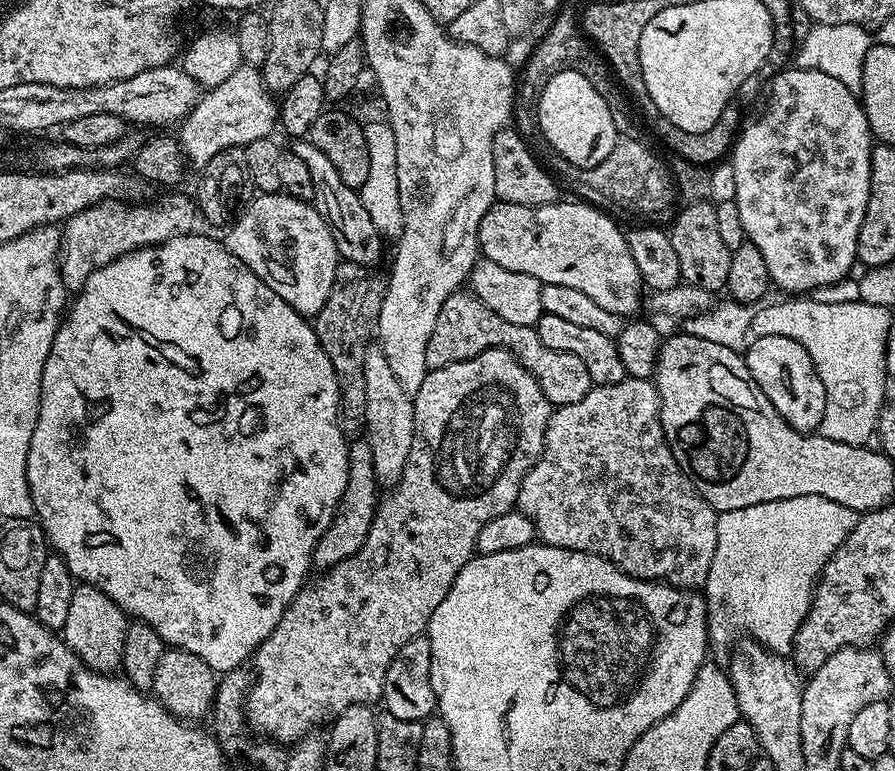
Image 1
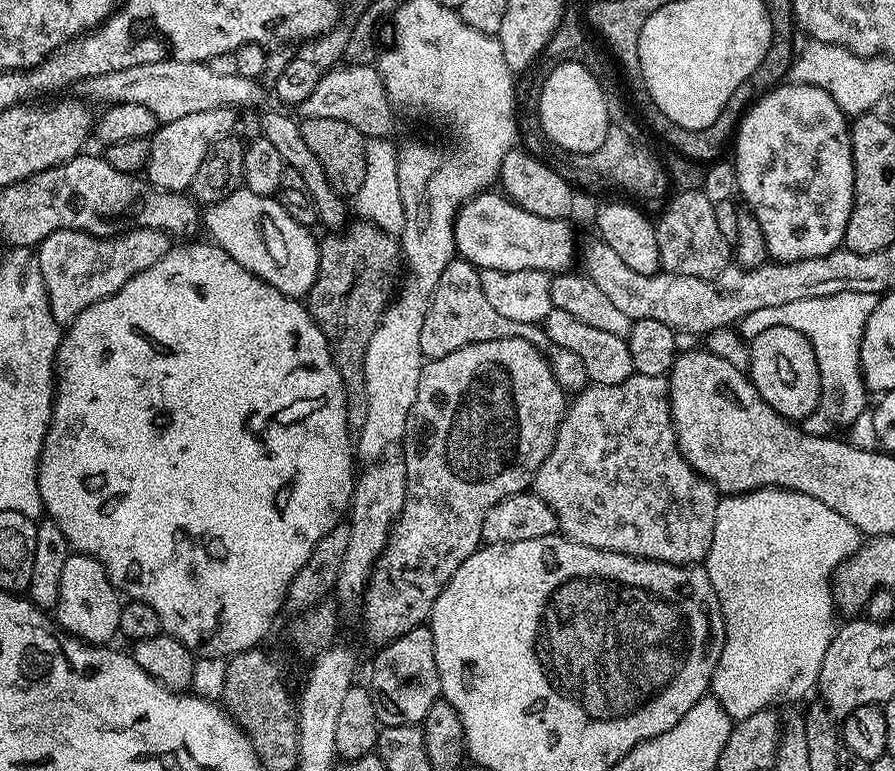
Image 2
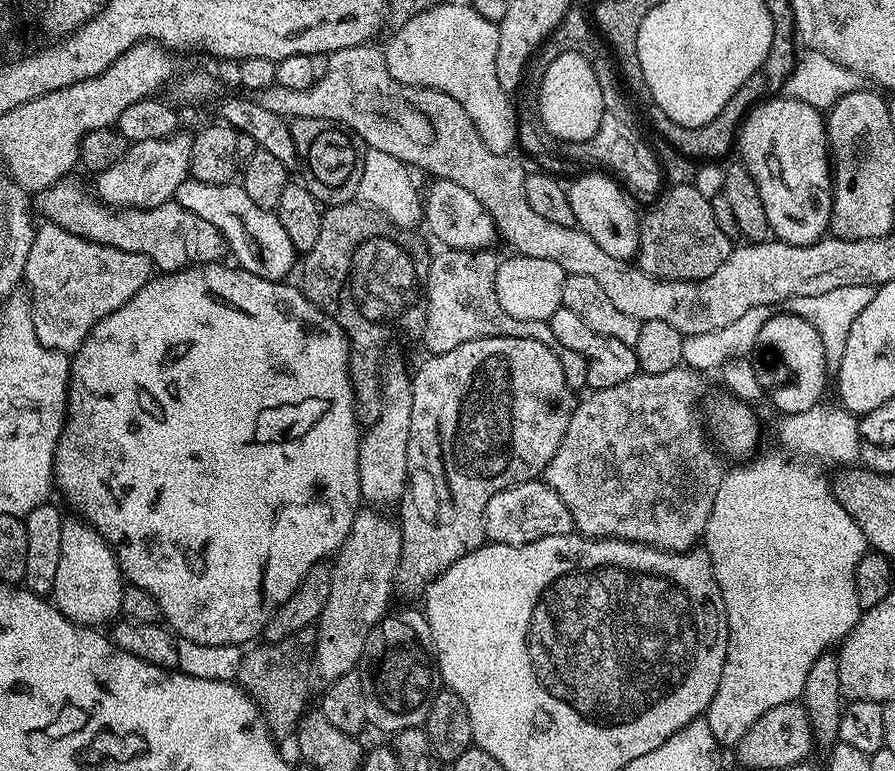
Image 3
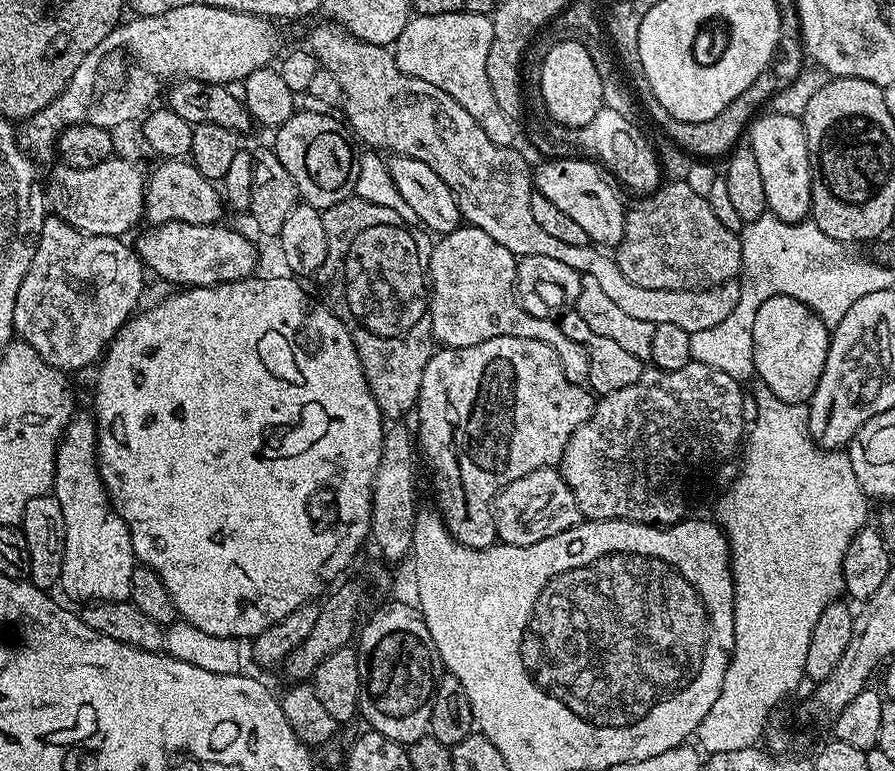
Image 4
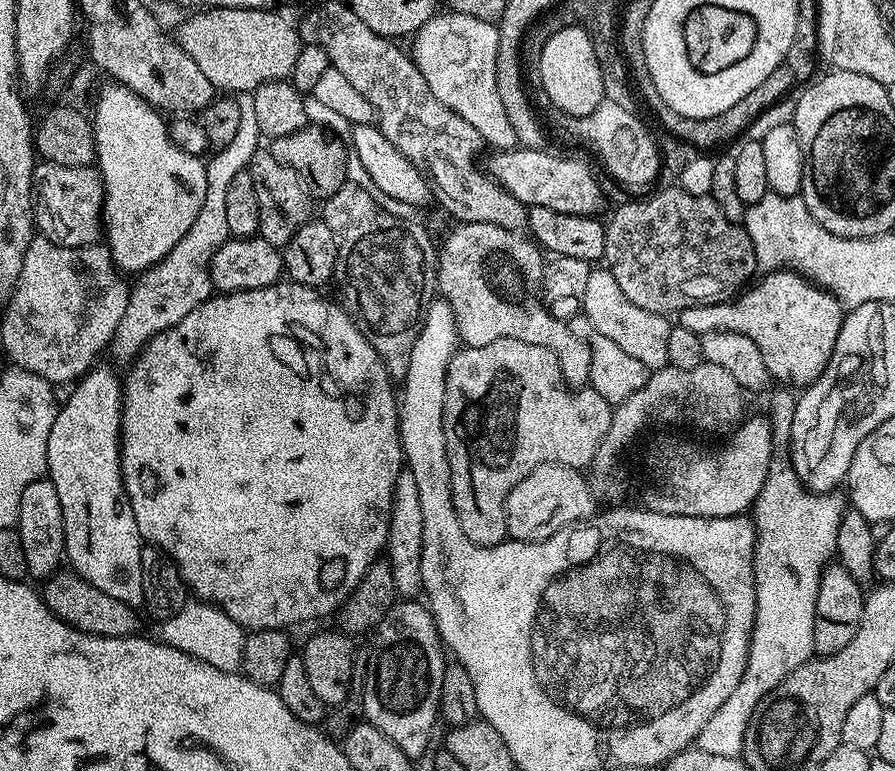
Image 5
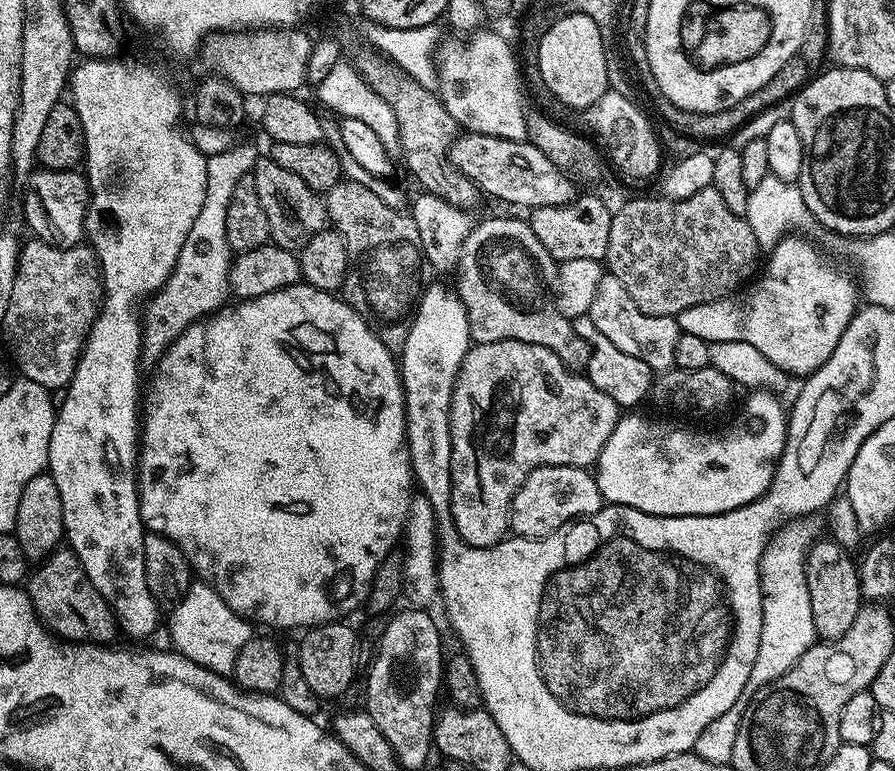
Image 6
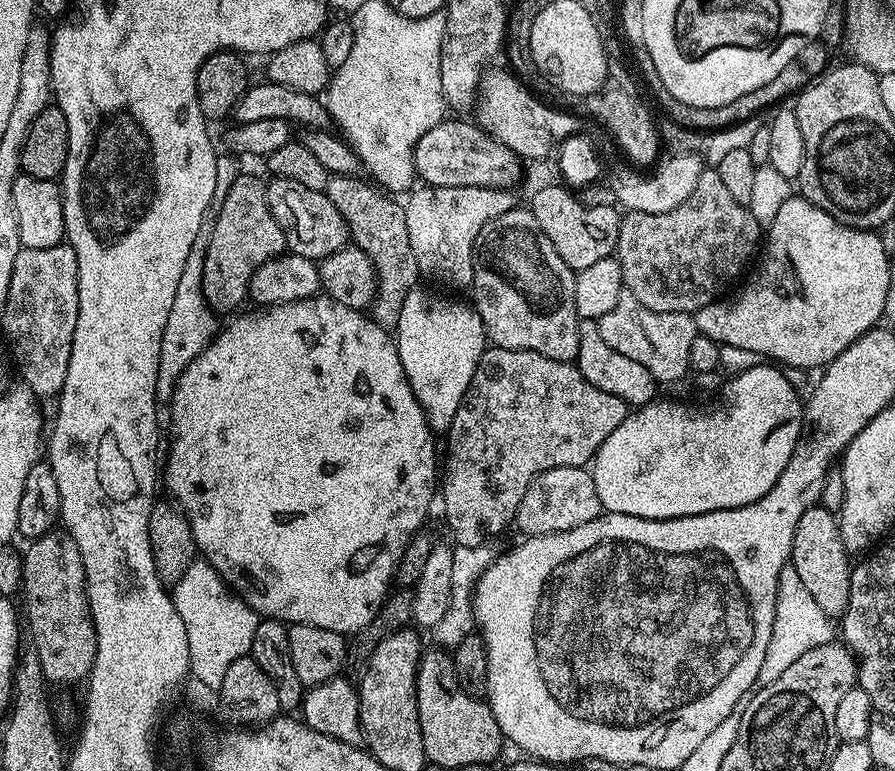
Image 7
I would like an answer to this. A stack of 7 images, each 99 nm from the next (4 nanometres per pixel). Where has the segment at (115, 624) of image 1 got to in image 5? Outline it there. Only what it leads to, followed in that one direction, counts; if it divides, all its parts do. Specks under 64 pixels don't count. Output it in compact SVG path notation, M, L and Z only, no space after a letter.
M93 366L75 381L72 393L68 396L68 401L59 405L54 426L50 432L48 439L48 471L47 479L54 482L54 490L58 490L58 502L62 502L62 518L64 519L64 555L71 571L81 576L86 582L90 582L90 586L94 586L98 590L102 590L102 594L110 594L110 598L114 598L118 602L129 606L140 606L144 603L144 565L145 557L140 557L140 547L142 541L140 531L138 530L138 522L134 518L134 510L128 501L128 495L124 493L124 479L120 473L120 449L122 447L122 380L119 375L115 376L108 368L99 368Z

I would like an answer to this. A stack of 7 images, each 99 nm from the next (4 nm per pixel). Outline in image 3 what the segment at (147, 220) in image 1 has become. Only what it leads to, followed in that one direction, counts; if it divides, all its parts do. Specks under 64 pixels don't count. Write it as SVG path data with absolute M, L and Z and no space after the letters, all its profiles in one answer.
M44 222L41 225L36 228L36 236L32 240L30 254L26 258L23 279L23 283L28 284L26 292L30 297L34 334L38 334L38 342L42 342L42 346L50 350L75 354L82 346L82 342L86 342L94 326L102 322L102 318L126 306L126 302L130 302L130 298L134 298L134 294L138 294L138 290L146 286L146 282L154 275L154 265L142 254L83 240L81 236L62 230L62 226L57 224Z

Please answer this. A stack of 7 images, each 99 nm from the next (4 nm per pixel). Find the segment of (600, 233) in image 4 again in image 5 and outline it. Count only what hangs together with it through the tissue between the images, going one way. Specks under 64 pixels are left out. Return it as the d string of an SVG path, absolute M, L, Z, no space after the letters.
M519 146L511 150L496 150L486 163L486 171L526 206L546 206L550 210L575 216L596 216L604 204L604 192L595 174L580 160L563 160L560 156L551 156L549 152Z

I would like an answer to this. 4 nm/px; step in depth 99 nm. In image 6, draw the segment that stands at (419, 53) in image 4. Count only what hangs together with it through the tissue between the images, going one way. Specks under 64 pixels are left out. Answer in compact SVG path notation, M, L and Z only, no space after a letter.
M480 30L471 37L472 48L464 48L461 52L452 52L438 68L438 97L450 118L461 129L478 134L486 134L494 138L527 141L527 118L529 113L524 110L526 92L522 87L521 65L517 53L496 32Z

